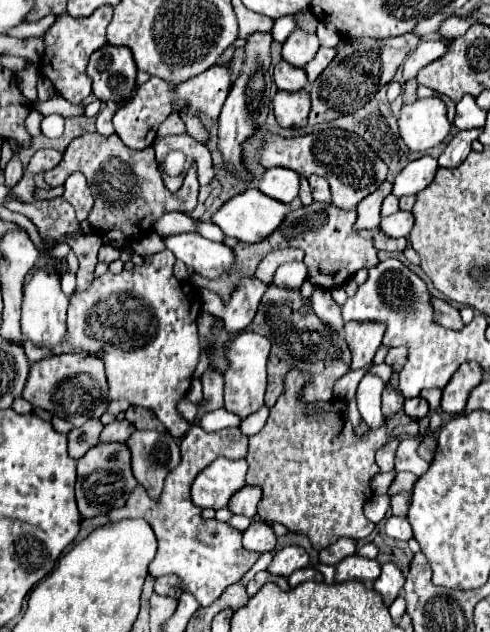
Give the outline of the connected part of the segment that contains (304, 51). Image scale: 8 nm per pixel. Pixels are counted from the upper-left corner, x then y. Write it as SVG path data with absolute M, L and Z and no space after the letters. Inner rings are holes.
M293 30L283 44L283 58L289 64L301 68L309 60L313 60L317 50L319 50L319 40L315 34L309 34L305 30Z

